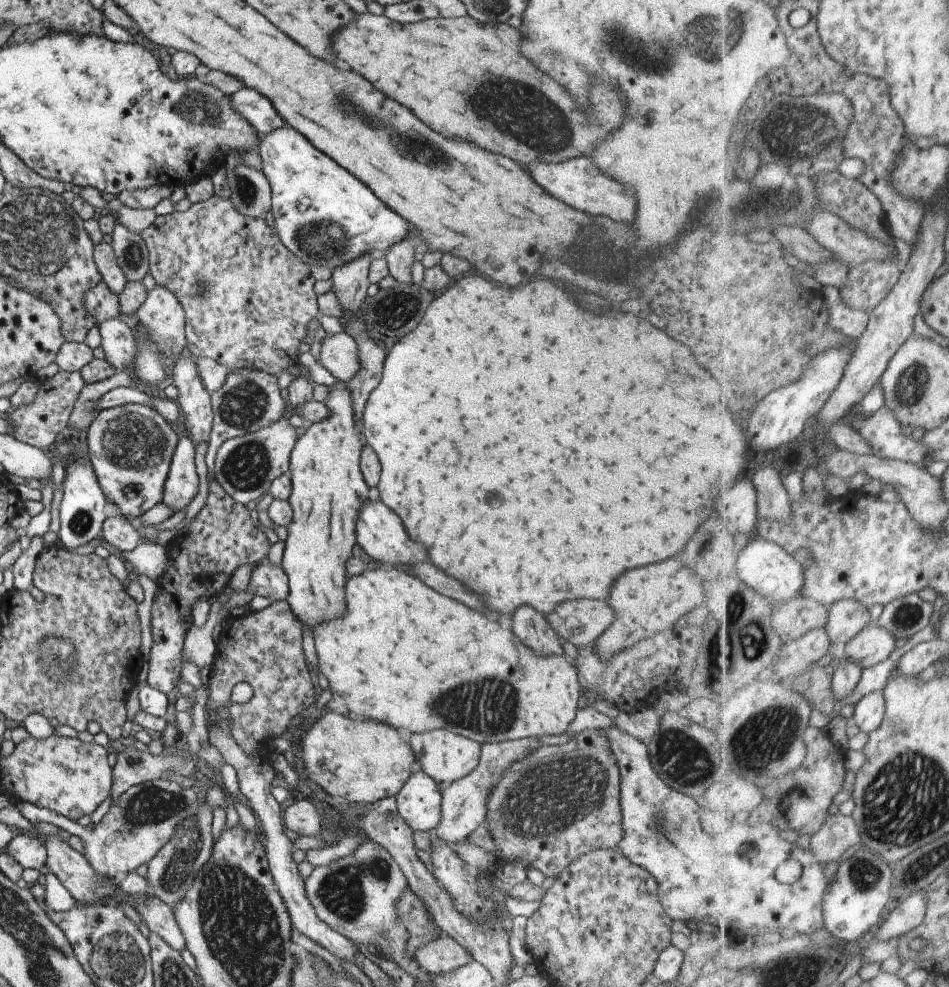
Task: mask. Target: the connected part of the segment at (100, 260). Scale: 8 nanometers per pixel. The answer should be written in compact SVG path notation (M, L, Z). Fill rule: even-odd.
M102 241L95 245L92 260L103 284L109 288L111 294L118 296L126 284L126 279L119 264L117 264L117 258L115 258L111 244Z

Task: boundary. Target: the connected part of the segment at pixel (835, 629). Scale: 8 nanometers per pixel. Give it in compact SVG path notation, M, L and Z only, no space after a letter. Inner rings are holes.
M839 600L830 606L829 621L825 628L833 645L846 646L869 624L872 624L872 617L867 606L857 600Z

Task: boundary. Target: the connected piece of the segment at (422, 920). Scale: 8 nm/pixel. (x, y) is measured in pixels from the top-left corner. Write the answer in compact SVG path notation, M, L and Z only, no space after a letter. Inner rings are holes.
M407 887L405 892L395 902L395 914L399 916L399 922L407 930L407 944L405 952L413 958L413 952L431 940L438 939L442 931L435 925L432 917L425 912L425 907L414 893Z

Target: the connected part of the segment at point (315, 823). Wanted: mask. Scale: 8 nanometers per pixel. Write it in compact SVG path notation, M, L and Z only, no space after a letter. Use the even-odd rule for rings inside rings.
M301 798L287 806L282 816L285 829L307 837L313 837L323 829L323 818L319 816L311 801Z

